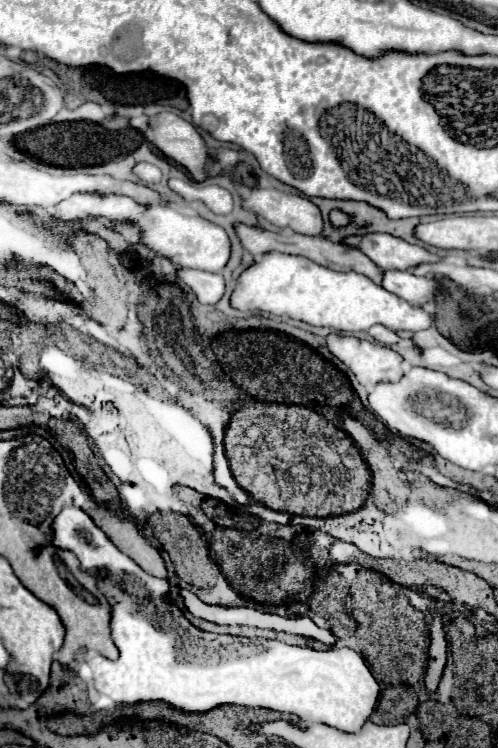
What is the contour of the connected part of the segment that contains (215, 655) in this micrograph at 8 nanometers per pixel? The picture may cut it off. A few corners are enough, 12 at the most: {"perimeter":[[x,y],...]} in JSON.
{"perimeter":[[78,506],[52,546],[112,604],[118,706],[224,704],[360,732],[380,686],[354,650],[202,632],[168,582]]}

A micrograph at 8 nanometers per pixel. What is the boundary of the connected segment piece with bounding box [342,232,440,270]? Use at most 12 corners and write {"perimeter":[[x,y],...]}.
{"perimeter":[[352,234],[342,244],[382,270],[440,260],[390,234]]}

